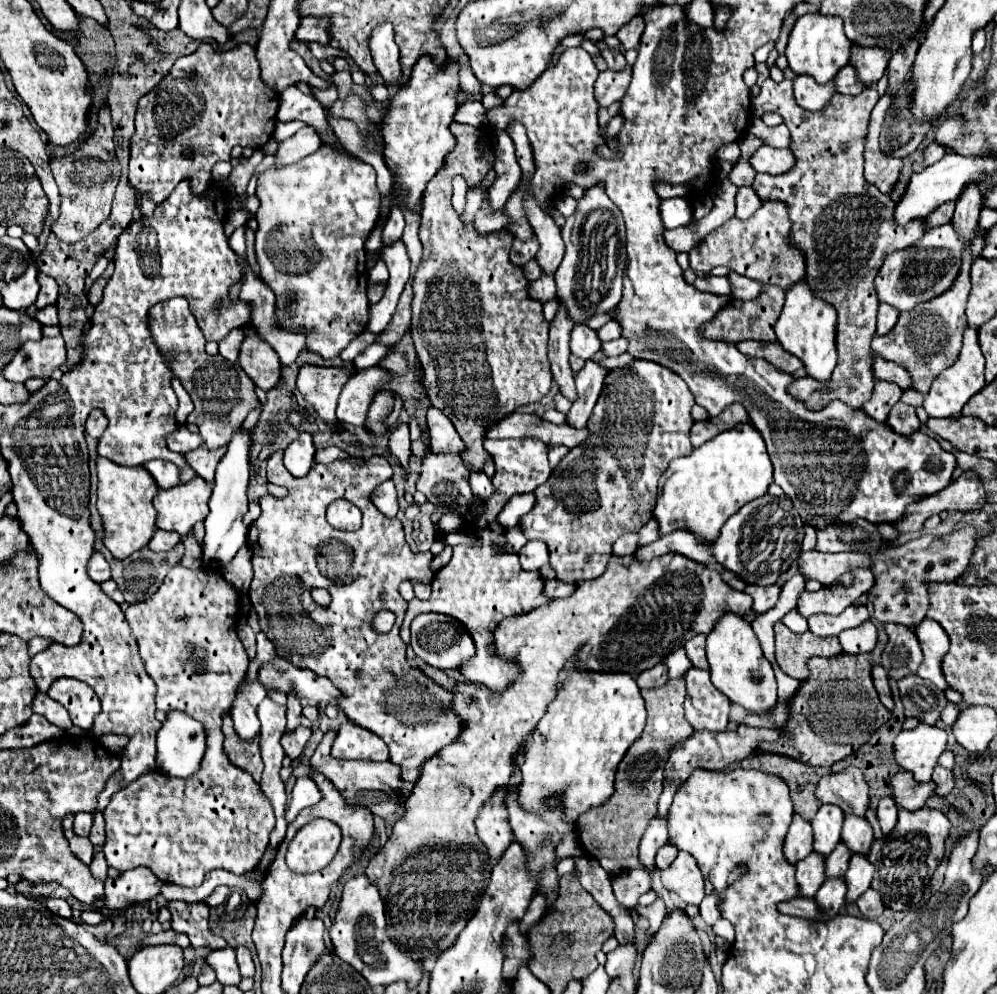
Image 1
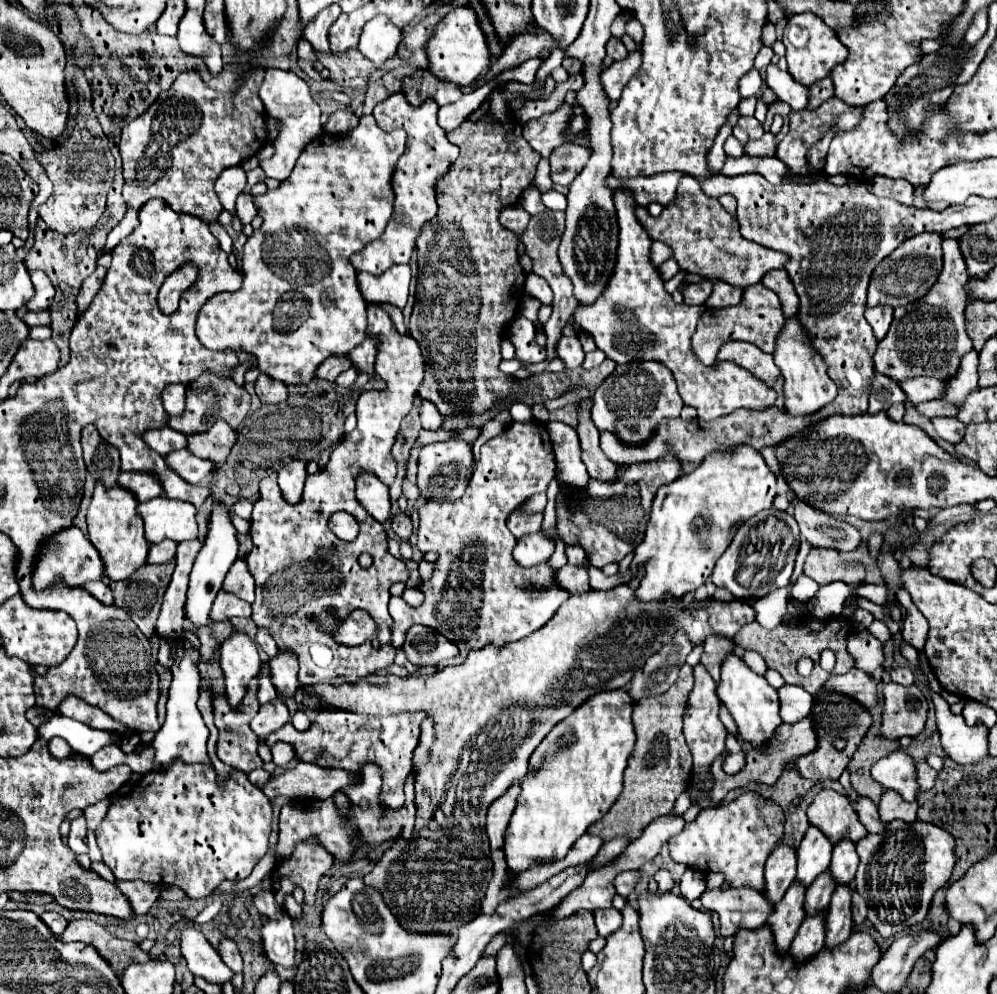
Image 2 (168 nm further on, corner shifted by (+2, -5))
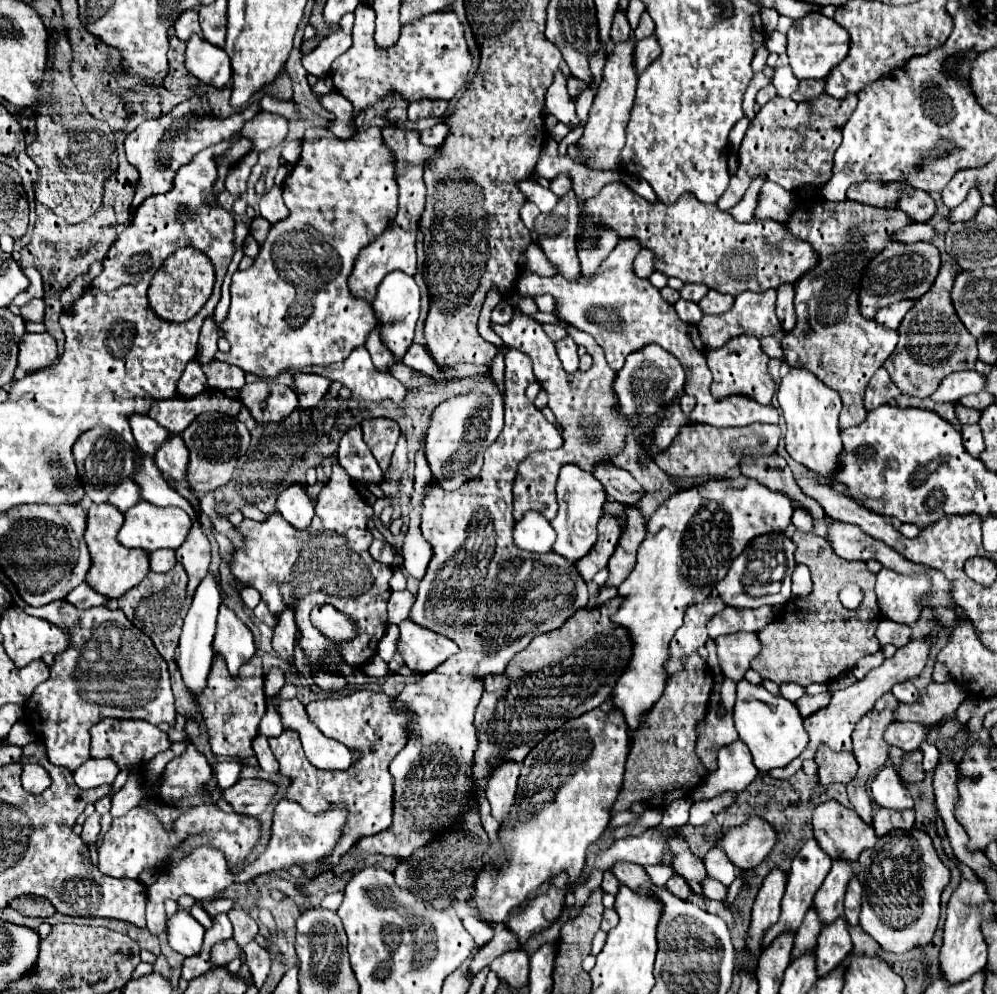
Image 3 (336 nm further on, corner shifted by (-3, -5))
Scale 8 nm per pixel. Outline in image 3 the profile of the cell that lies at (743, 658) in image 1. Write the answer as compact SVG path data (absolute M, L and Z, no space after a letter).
M747 680L737 682L735 728L739 732L739 738L749 746L755 768L763 774L773 768L785 768L791 760L801 756L801 752L809 744L809 734L795 704L781 696L773 696L763 686L753 686Z

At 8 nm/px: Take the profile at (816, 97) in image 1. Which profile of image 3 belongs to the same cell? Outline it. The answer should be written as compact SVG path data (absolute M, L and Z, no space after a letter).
M781 66L775 68L775 76L773 76L773 86L777 88L779 96L789 96L795 92L795 86L799 86L799 80L795 78L795 74L791 72L791 66Z

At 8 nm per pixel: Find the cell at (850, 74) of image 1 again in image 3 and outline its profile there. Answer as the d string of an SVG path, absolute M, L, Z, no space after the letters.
M825 80L823 82L799 82L799 88L795 90L795 94L791 94L791 98L795 102L807 102L811 98L821 96L825 90Z

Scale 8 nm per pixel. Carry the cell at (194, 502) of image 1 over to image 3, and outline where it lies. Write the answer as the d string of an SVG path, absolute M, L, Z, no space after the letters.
M141 500L125 512L125 522L117 534L117 542L125 548L141 548L147 554L161 550L161 548L175 550L177 546L183 544L183 538L187 536L189 528L191 528L191 520L183 510L171 508L171 506L169 508L157 508L157 506L151 506L149 502Z

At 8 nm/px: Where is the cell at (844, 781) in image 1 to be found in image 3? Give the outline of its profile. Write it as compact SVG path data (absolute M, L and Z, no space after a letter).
M835 800L823 802L815 808L813 812L813 830L815 830L815 840L821 846L821 850L831 858L831 860L845 860L845 862L857 862L859 854L867 848L873 848L877 842L875 830L865 824L851 808L841 806Z

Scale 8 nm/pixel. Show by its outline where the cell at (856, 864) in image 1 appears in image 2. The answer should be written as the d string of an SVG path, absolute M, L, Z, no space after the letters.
M840 884L832 894L826 916L826 946L832 948L844 942L852 932L852 886Z

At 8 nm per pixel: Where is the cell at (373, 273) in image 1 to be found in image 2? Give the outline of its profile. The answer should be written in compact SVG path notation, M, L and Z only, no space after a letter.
M394 92L388 100L376 104L372 112L376 124L382 130L402 128L408 134L406 150L398 158L392 172L392 190L394 190L394 212L384 230L384 234L366 244L358 254L350 256L356 272L366 270L372 276L384 274L394 264L408 264L416 238L422 232L422 226L436 216L436 182L450 170L458 158L458 146L450 144L446 132L438 124L438 104L432 98L426 98L420 106L408 102L406 92Z

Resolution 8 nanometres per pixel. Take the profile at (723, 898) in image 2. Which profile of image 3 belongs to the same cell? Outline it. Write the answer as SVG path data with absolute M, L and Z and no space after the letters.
M703 878L703 880L701 880L701 888L703 888L705 898L711 898L711 900L723 902L725 896L727 896L727 886L723 886L721 882L711 880L711 878Z

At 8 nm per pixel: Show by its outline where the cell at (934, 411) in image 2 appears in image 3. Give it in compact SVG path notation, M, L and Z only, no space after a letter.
M955 404L955 412L957 412L957 418L959 418L961 424L977 424L979 418L981 418L981 410L965 408L965 406L959 406L959 404Z

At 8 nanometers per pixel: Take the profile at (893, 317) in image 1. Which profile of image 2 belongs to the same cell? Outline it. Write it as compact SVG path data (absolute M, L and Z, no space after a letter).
M876 306L876 308L866 308L866 320L870 322L874 334L878 340L882 340L890 328L892 322L892 306Z

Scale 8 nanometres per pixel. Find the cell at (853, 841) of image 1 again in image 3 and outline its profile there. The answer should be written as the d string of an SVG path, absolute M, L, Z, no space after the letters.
M833 862L831 872L823 880L821 888L815 892L811 906L815 906L815 912L823 926L843 916L843 896L851 876L853 876L853 868L849 862Z

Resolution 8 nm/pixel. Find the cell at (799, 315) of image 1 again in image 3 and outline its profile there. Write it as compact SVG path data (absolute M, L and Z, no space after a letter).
M791 368L789 374L783 378L779 392L779 406L783 410L785 422L787 422L787 434L785 434L785 448L789 456L805 466L807 470L815 472L819 478L823 478L829 484L837 484L837 474L841 466L841 452L843 442L839 436L839 412L841 412L841 398L835 394L835 390L823 386L815 374L807 370L795 370Z

